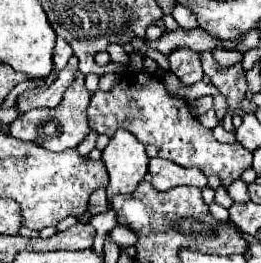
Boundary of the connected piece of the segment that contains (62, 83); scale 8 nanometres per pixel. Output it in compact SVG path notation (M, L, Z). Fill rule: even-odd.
M72 56L68 66L58 74L58 78L46 90L34 88L34 90L24 92L18 98L16 104L18 104L20 112L28 112L32 108L54 108L54 106L58 106L60 100L62 100L64 90L74 82L74 74L76 72L78 72L78 58Z

